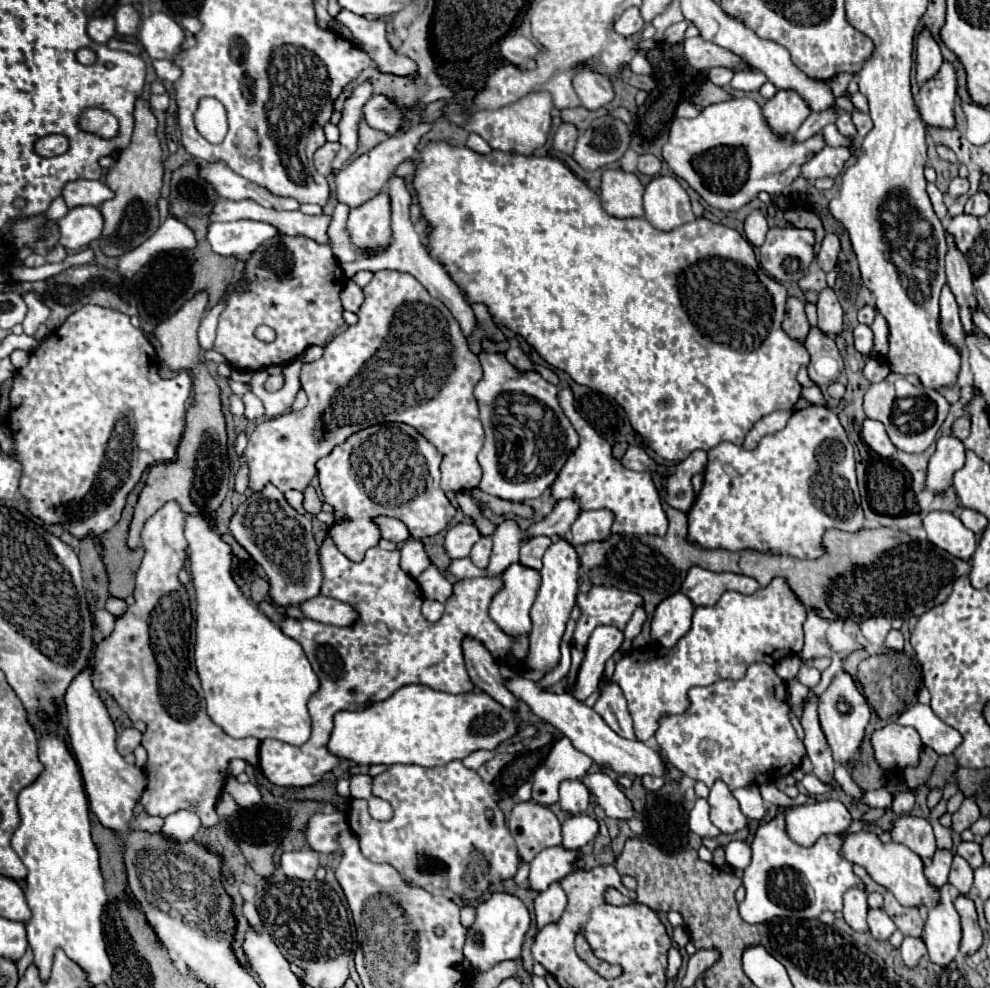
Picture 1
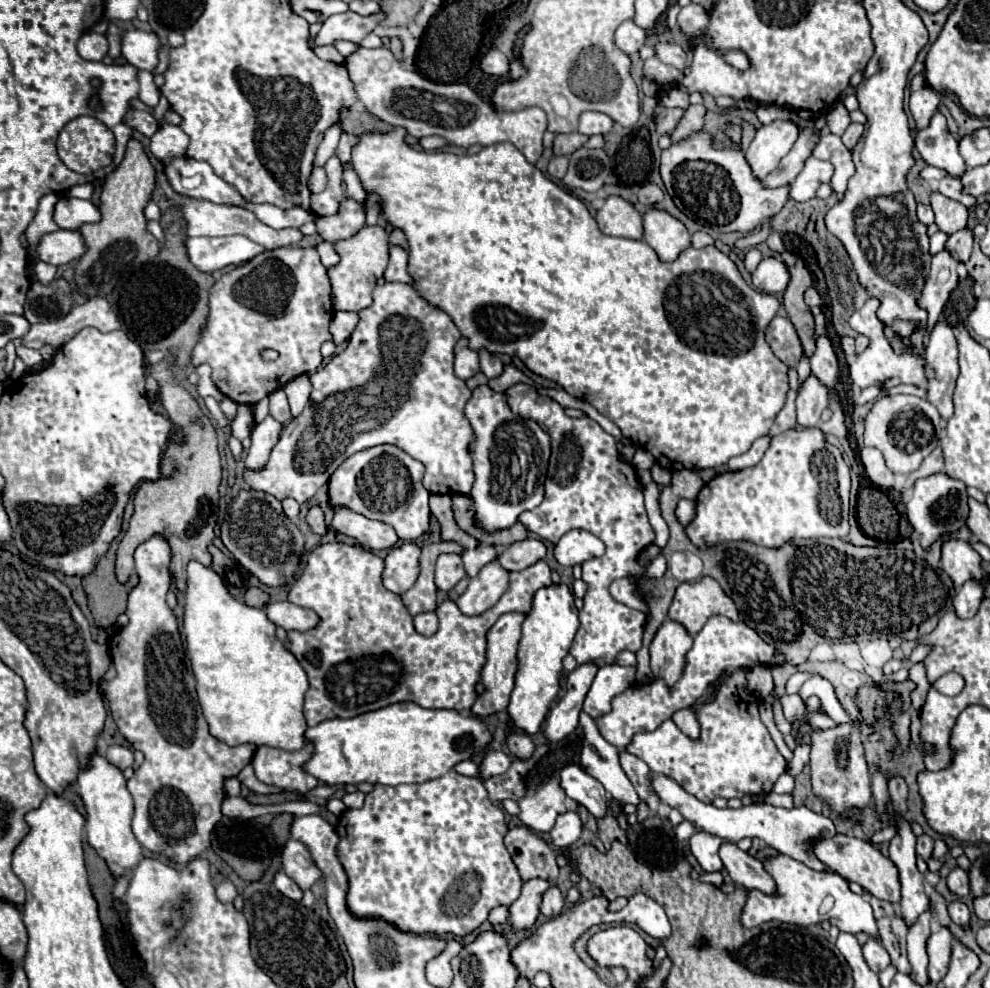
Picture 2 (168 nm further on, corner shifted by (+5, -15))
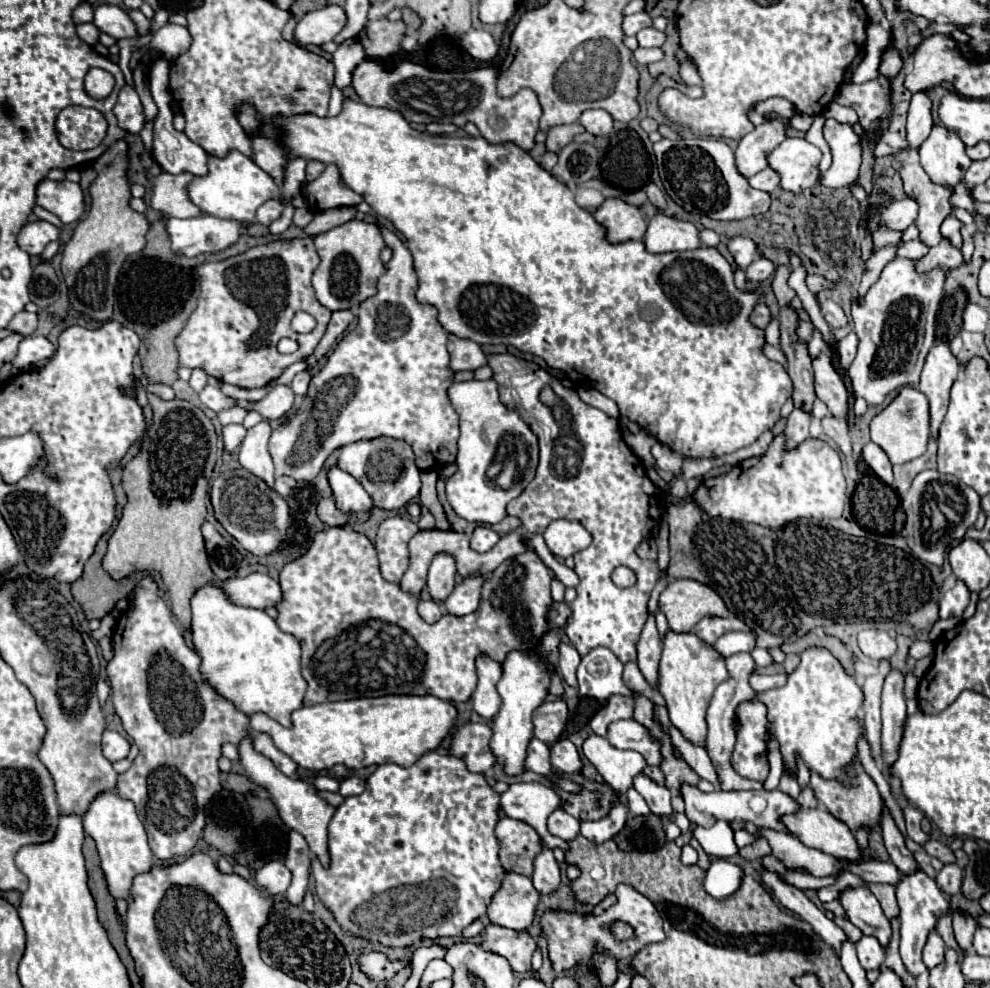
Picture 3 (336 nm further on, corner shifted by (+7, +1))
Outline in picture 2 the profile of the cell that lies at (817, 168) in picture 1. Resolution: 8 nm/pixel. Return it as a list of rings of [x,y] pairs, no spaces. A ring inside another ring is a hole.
[[[810,156],[804,162],[802,172],[796,176],[794,186],[790,184],[790,198],[796,200],[796,202],[812,200],[816,196],[818,186],[824,184],[824,182],[830,182],[832,172],[834,172],[834,168],[832,168],[830,162],[824,162],[824,160]]]

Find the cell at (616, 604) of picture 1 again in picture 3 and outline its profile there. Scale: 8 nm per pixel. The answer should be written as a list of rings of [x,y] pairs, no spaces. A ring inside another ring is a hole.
[[[488,354],[486,358],[488,358],[488,366],[494,370],[492,378],[498,382],[500,400],[504,404],[516,402],[522,410],[530,412],[536,420],[540,420],[544,426],[550,428],[550,438],[552,438],[550,462],[540,462],[540,468],[538,468],[538,474],[534,476],[534,480],[526,486],[526,490],[518,498],[514,498],[508,504],[506,512],[510,516],[518,516],[522,520],[524,530],[538,532],[538,534],[542,534],[546,530],[546,526],[550,522],[554,522],[556,518],[576,518],[586,526],[586,530],[594,538],[590,546],[580,550],[574,556],[574,560],[576,560],[574,570],[580,578],[580,584],[576,588],[578,598],[570,604],[571,608],[574,608],[574,616],[570,618],[570,624],[566,624],[564,632],[580,656],[586,656],[590,650],[594,650],[598,646],[604,646],[604,648],[610,648],[624,664],[630,660],[636,660],[636,642],[640,638],[640,630],[646,622],[646,612],[648,612],[646,604],[648,604],[650,592],[658,580],[658,564],[642,560],[636,554],[636,546],[652,534],[652,526],[660,520],[660,516],[664,512],[664,504],[666,504],[664,494],[656,486],[652,488],[652,482],[646,476],[642,462],[634,456],[634,452],[624,442],[618,420],[610,418],[606,412],[602,412],[598,408],[584,404],[574,390],[566,390],[556,378],[552,378],[546,370],[542,370],[534,362],[514,358],[512,354]],[[530,386],[534,386],[534,396],[526,396],[526,390]],[[544,386],[550,386],[554,390],[554,394],[564,400],[566,408],[550,408],[550,406],[542,404],[538,396]],[[616,566],[632,568],[638,578],[636,584],[630,588],[614,586],[614,582],[610,580],[610,574]]]

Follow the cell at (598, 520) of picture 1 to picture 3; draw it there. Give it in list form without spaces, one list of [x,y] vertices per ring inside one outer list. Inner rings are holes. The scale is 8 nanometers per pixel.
[[[560,518],[560,520],[554,520],[546,528],[544,540],[546,540],[550,552],[554,552],[556,556],[568,558],[568,556],[576,554],[578,550],[590,546],[592,536],[578,520]]]

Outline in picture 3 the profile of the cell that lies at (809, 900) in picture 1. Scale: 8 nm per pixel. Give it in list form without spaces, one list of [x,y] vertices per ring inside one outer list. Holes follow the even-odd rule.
[[[866,886],[846,888],[838,896],[848,920],[858,926],[864,934],[876,936],[882,944],[882,948],[888,946],[890,940],[890,920],[884,916],[876,896]]]

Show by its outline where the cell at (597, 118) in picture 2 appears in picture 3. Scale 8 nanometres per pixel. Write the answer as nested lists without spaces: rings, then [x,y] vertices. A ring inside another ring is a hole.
[[[598,108],[598,110],[584,110],[582,116],[580,116],[580,124],[594,136],[604,136],[604,134],[610,134],[612,132],[612,116]]]

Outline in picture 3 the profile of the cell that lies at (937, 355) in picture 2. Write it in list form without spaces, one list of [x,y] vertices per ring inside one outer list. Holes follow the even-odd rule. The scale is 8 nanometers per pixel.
[[[940,336],[940,340],[930,348],[926,356],[926,364],[924,364],[922,378],[920,378],[920,390],[930,400],[930,418],[932,418],[930,430],[934,438],[948,410],[950,384],[956,380],[958,372],[960,372],[958,358],[952,354],[948,338]]]

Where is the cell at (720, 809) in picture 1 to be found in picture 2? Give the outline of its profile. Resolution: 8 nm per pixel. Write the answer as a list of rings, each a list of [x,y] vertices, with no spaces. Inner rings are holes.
[[[734,842],[722,844],[720,858],[736,886],[742,886],[746,890],[760,890],[764,894],[776,892],[776,884],[764,870],[764,864],[748,852],[742,852]]]

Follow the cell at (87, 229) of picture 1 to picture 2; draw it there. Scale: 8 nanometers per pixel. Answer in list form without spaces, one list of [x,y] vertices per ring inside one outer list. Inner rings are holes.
[[[56,230],[56,232],[44,234],[40,238],[40,242],[36,244],[34,252],[36,252],[38,260],[60,266],[60,264],[78,260],[86,252],[86,246],[84,246],[80,232]]]

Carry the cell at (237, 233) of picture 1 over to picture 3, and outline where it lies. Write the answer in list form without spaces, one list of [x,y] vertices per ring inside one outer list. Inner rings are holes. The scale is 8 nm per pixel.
[[[214,216],[200,218],[168,218],[166,230],[172,240],[172,250],[182,256],[214,254],[238,242],[244,226],[236,220],[222,220]]]

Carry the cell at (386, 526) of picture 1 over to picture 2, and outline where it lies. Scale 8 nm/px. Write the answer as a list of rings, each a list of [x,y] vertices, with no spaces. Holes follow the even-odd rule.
[[[336,508],[332,528],[346,536],[356,538],[362,546],[370,550],[386,550],[398,542],[398,536],[390,524],[380,520],[368,520],[350,508]]]

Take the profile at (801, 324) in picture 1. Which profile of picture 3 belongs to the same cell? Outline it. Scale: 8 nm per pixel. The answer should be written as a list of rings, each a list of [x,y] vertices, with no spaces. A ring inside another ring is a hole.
[[[760,302],[758,308],[754,308],[750,320],[752,320],[758,328],[766,328],[766,326],[772,322],[772,312],[770,312],[770,308],[768,308],[764,302]]]

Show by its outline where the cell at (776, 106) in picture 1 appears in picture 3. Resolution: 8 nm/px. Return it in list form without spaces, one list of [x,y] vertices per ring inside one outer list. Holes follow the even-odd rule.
[[[770,118],[764,124],[748,132],[736,148],[736,166],[742,176],[750,178],[768,166],[768,154],[786,138],[786,124],[778,118]]]

